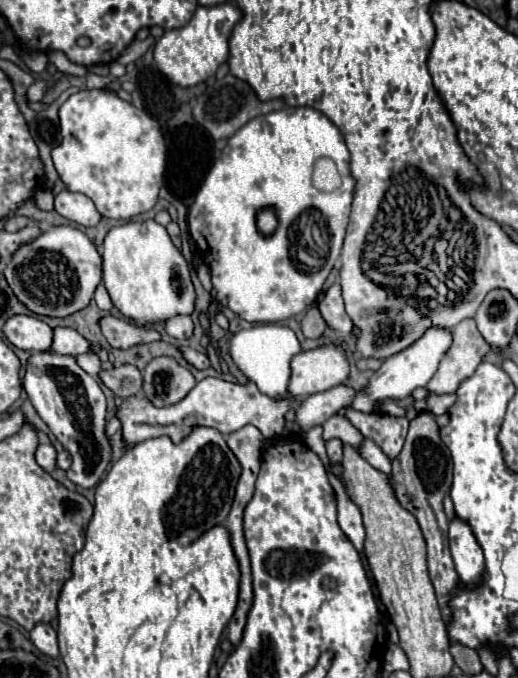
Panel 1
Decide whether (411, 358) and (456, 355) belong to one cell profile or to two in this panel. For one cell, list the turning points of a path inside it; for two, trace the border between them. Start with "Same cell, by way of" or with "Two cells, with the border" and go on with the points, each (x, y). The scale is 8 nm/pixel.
Two cells, with the border (425, 387), (427, 382), (435, 375), (439, 362), (443, 359), (445, 352), (447, 352), (451, 345), (452, 331)

